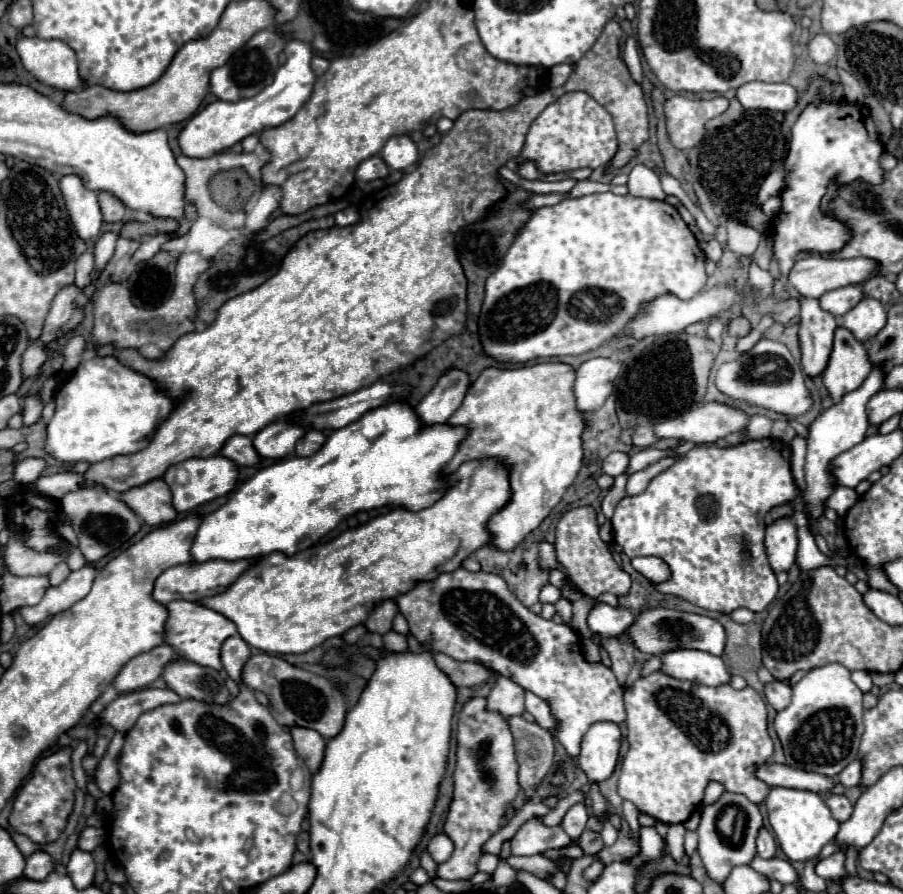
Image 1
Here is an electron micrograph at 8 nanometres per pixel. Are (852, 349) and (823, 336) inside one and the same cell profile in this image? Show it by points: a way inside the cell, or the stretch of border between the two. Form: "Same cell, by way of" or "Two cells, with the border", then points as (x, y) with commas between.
Two cells, with the border (820, 377), (822, 373), (825, 371), (825, 368), (827, 367), (827, 362), (829, 361), (831, 350), (833, 349), (834, 333), (839, 326)

